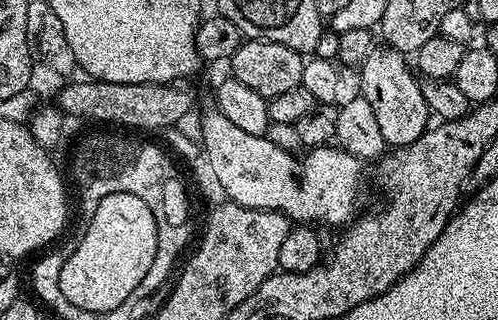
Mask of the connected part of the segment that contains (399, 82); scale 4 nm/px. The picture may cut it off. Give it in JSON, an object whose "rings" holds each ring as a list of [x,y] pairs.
{"rings":[[[376,48],[358,74],[361,97],[369,100],[373,113],[377,115],[383,141],[388,147],[413,144],[413,140],[420,138],[429,129],[427,118],[430,119],[433,113],[422,95],[420,79],[404,55],[390,48]]]}

